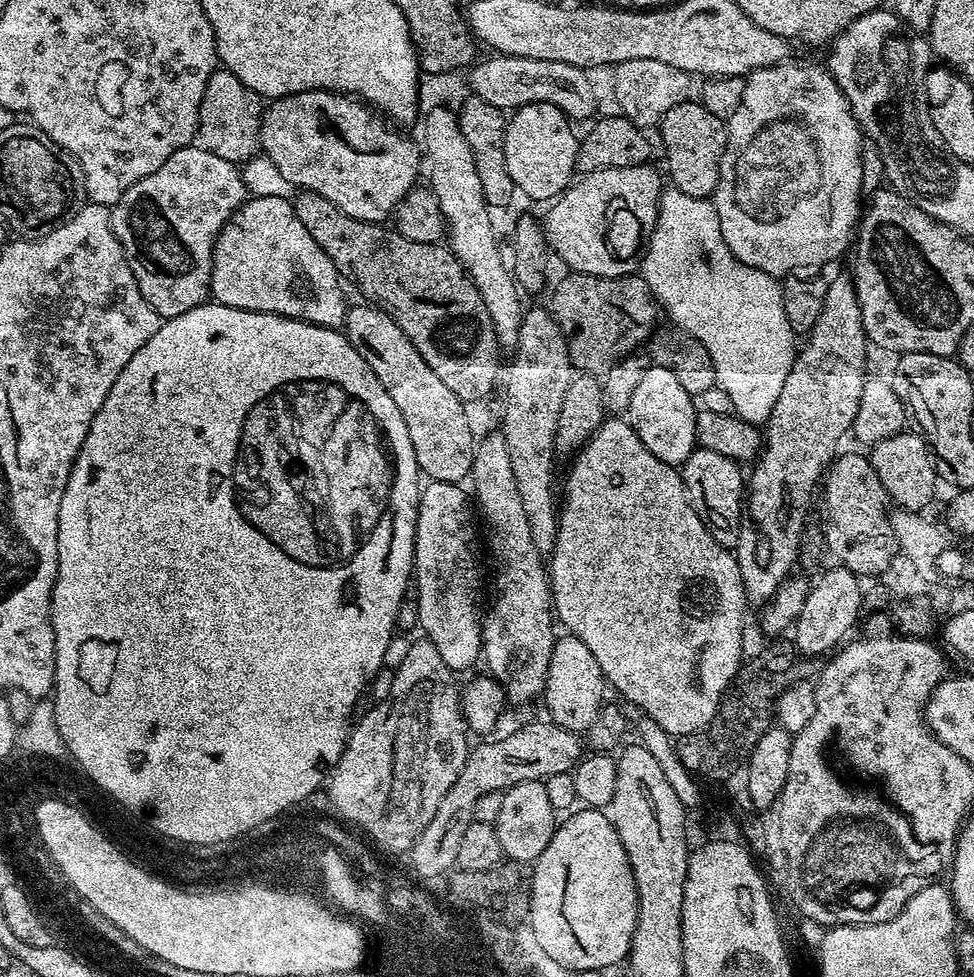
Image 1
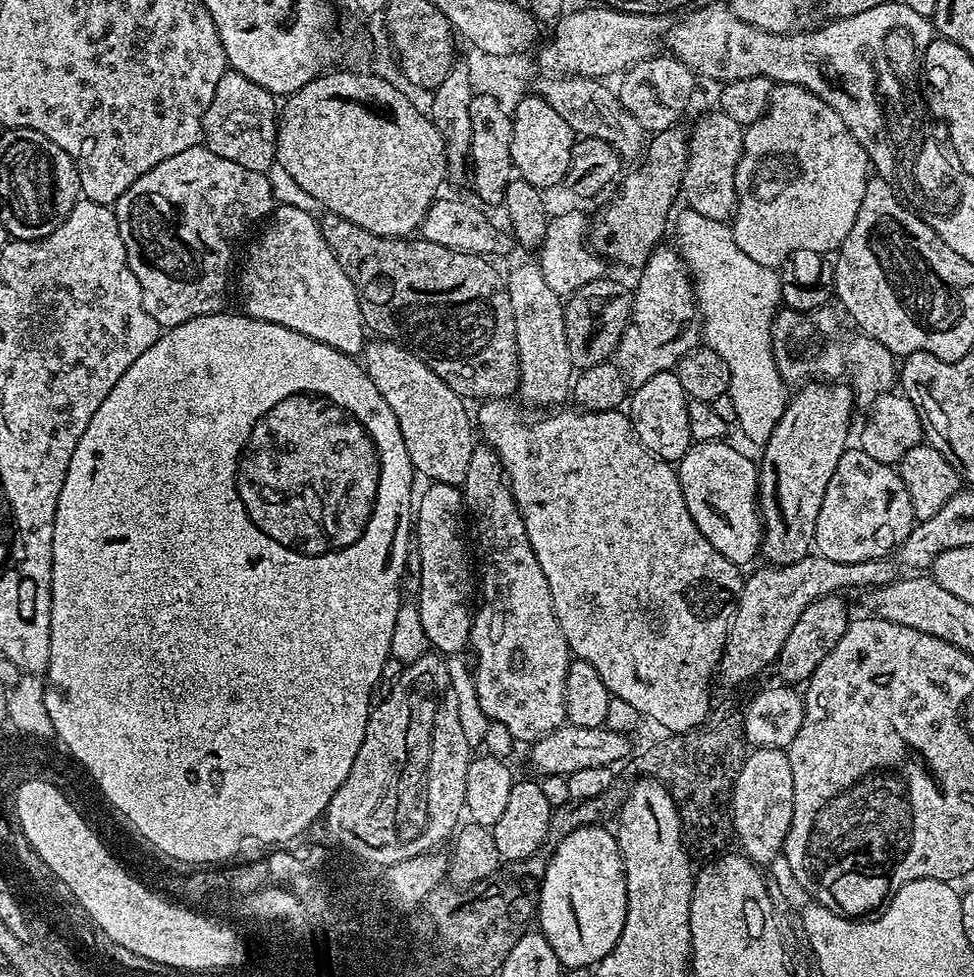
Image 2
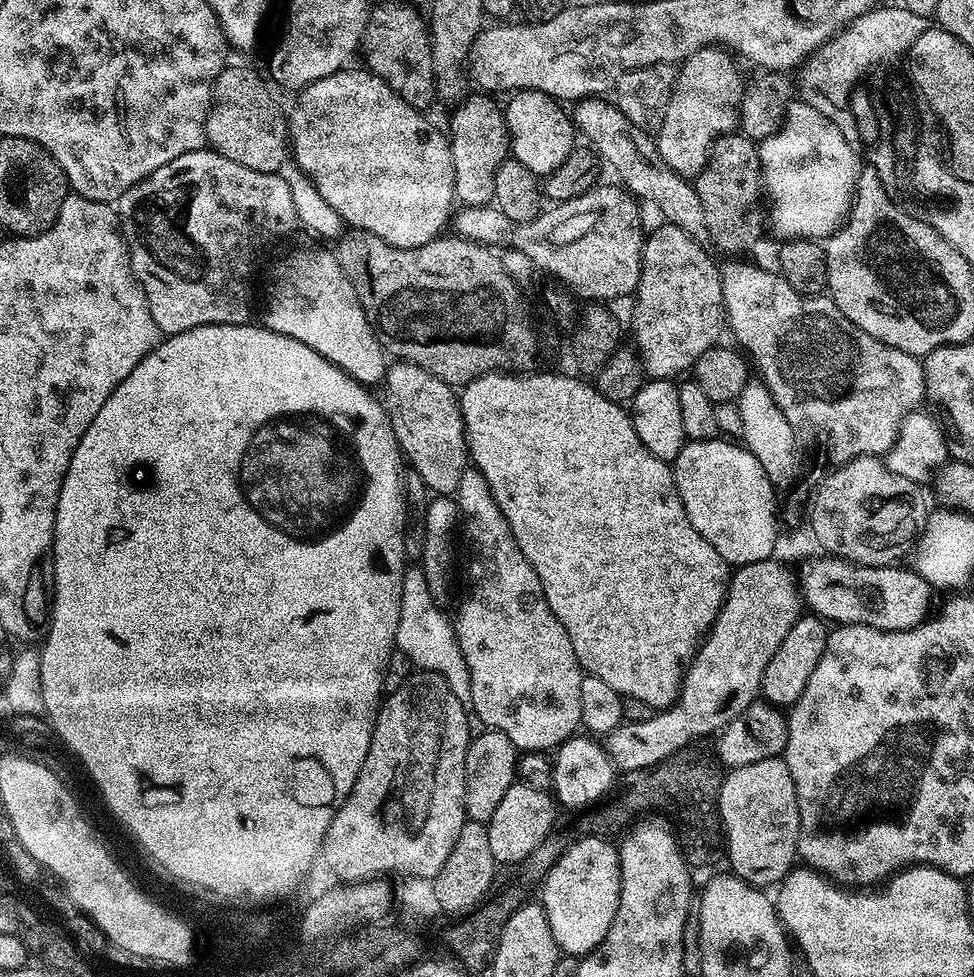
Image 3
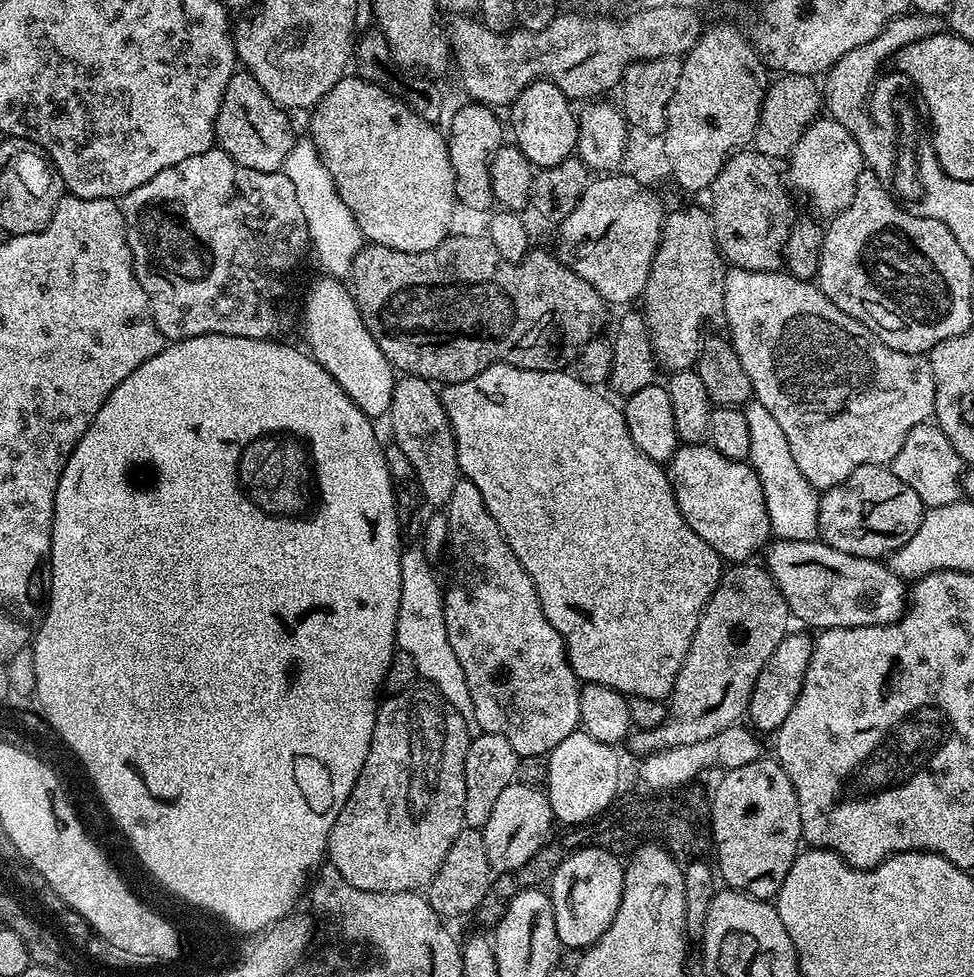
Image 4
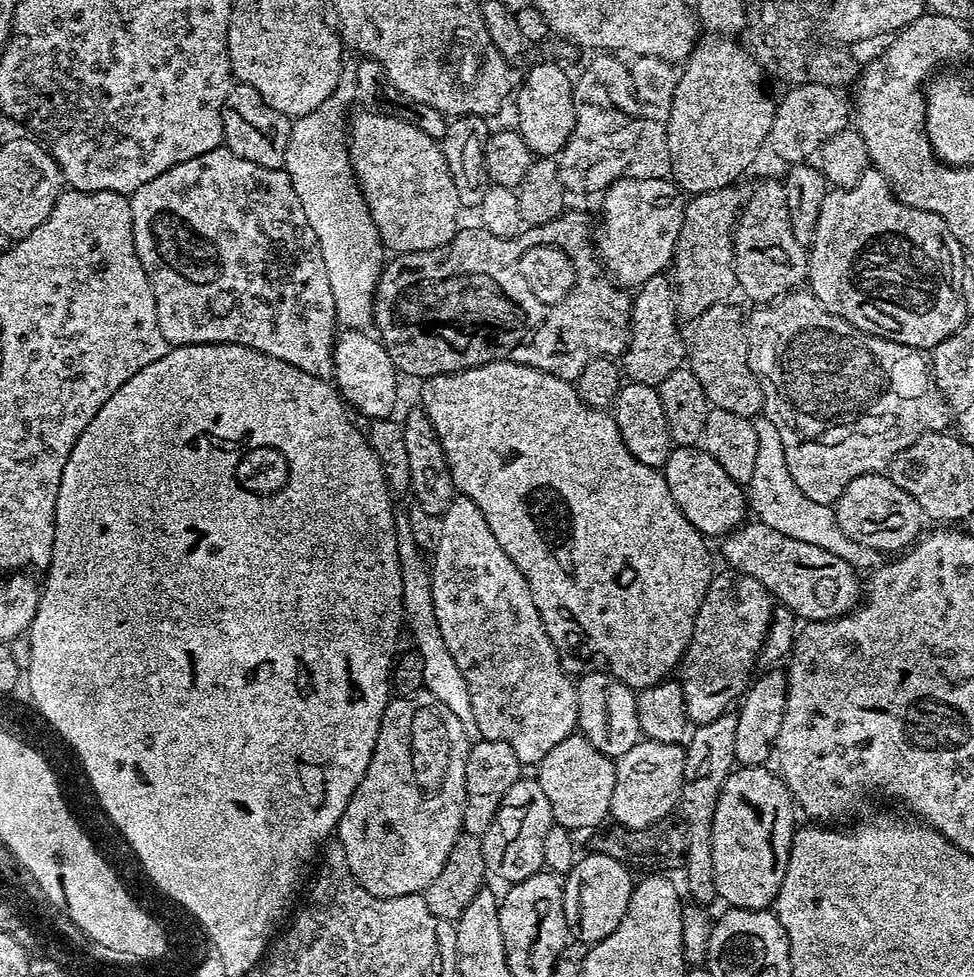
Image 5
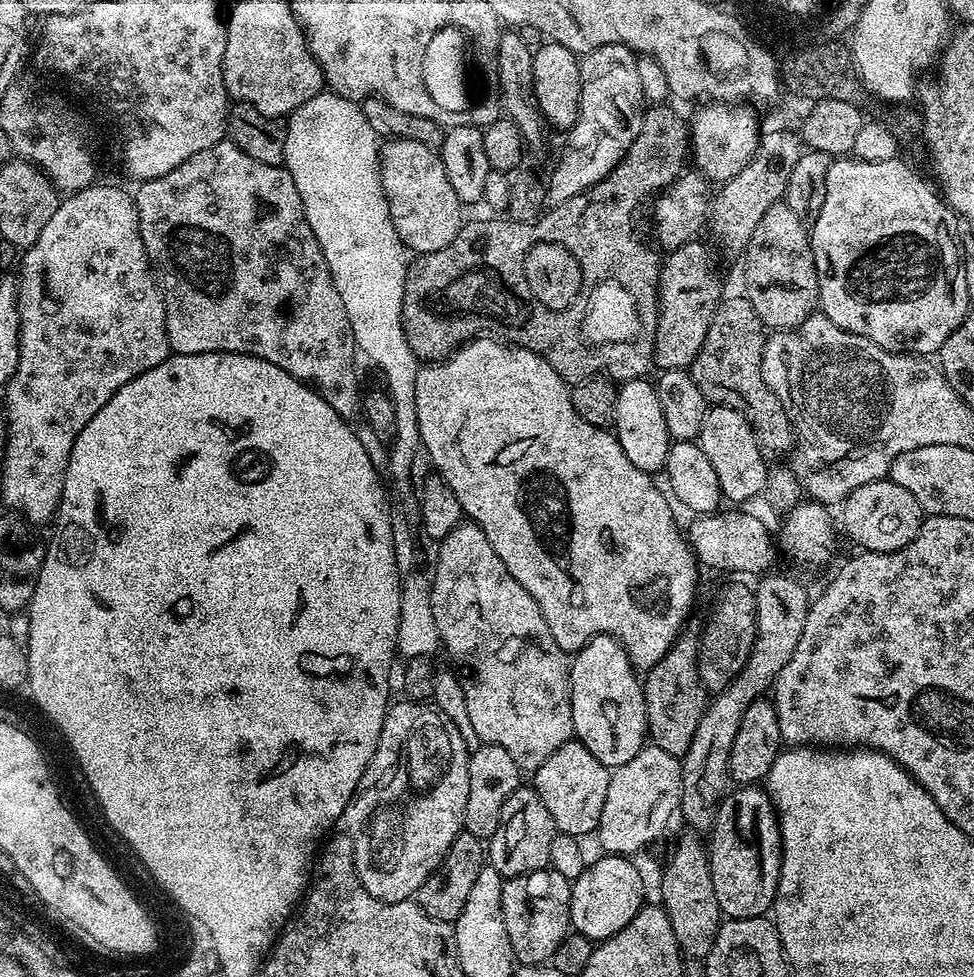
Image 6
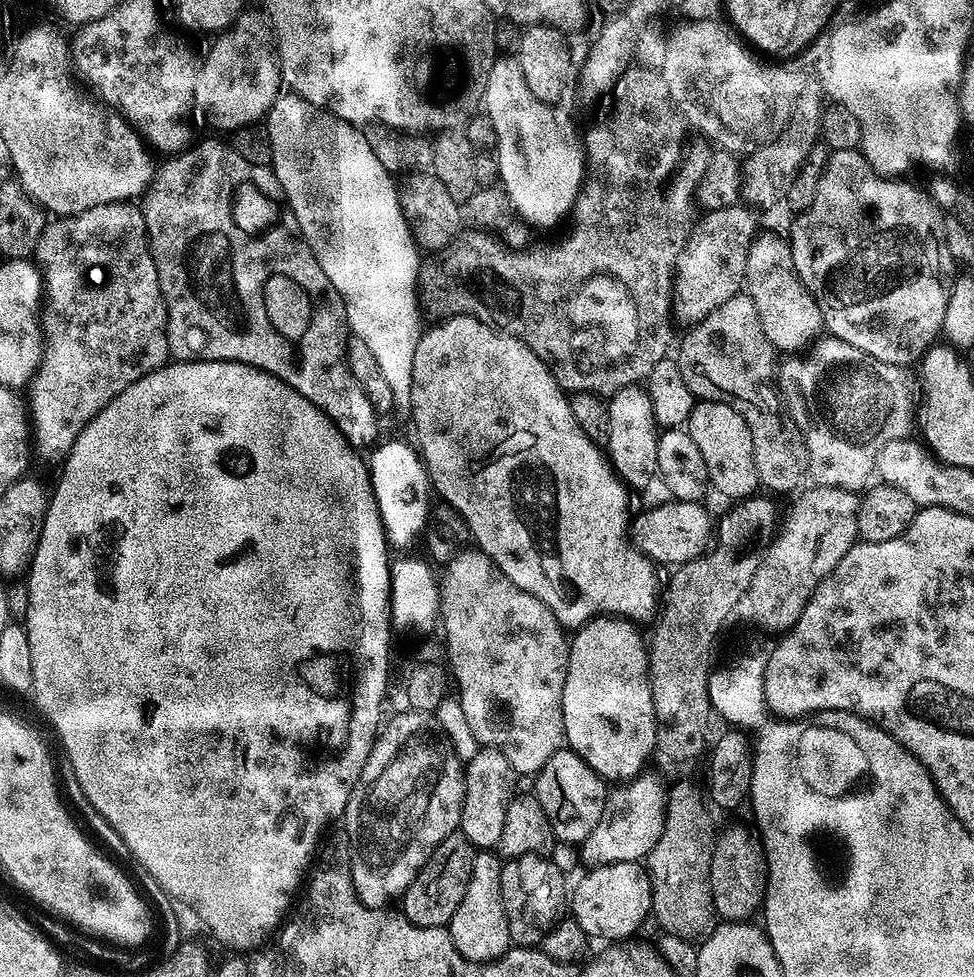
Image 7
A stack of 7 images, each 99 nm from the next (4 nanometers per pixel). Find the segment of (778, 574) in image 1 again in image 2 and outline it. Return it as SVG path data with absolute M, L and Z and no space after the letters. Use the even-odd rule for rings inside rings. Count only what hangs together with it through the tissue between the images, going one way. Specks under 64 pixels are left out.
M809 382L799 385L791 393L774 434L762 445L761 456L758 456L756 474L756 502L760 510L760 556L769 565L798 562L813 551L818 526L818 510L822 510L822 498L826 486L830 486L830 477L834 475L834 466L838 458L850 447L848 427L852 424L854 397L851 388L843 382Z

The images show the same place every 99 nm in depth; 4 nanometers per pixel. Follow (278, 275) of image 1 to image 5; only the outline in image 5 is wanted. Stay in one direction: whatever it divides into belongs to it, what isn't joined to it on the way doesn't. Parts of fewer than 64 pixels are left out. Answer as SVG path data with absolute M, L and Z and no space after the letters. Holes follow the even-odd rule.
M344 330L337 335L332 345L334 384L349 409L357 408L369 421L387 420L395 413L392 411L400 396L398 373L384 345L368 334L364 330Z

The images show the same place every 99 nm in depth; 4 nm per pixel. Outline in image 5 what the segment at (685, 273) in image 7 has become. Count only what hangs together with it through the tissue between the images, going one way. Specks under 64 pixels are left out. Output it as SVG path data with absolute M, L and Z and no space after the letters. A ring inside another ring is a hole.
M667 275L650 278L635 289L632 296L632 331L628 333L628 349L622 354L622 372L631 383L659 386L668 375L674 374L674 370L685 367L690 348L685 333L684 336L680 333L679 322L681 323L676 311L674 285Z

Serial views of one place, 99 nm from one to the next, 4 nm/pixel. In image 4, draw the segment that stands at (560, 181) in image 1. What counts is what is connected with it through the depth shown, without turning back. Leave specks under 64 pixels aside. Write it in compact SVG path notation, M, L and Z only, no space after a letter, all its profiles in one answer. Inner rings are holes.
M535 80L516 96L510 105L510 111L512 111L511 139L537 169L558 166L558 162L562 162L577 151L580 124L578 112L573 101L569 100L566 94L562 94L562 90L554 86L554 82Z

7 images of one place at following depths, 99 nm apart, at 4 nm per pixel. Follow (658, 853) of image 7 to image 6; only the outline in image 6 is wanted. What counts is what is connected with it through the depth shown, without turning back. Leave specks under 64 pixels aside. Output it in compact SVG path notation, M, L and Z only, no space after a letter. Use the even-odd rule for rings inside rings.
M686 834L677 842L662 874L660 902L667 910L681 953L689 959L703 959L713 948L722 913L714 894L707 849L700 844L701 839L697 835Z

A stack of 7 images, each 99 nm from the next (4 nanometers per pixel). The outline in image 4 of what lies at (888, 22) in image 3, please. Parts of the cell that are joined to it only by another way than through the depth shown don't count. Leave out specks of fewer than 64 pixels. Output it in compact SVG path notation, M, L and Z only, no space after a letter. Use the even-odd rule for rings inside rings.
M923 14L897 16L873 40L850 50L838 63L833 64L826 73L828 81L822 84L822 100L826 105L827 115L831 119L837 120L842 126L846 126L846 130L854 138L854 142L858 142L862 154L872 156L872 162L868 165L868 168L873 172L880 168L880 175L878 176L884 176L884 180L888 180L888 172L892 172L892 160L888 160L888 148L877 145L877 135L872 132L868 116L865 113L863 93L865 88L868 87L869 78L867 76L872 75L872 68L876 68L876 60L880 60L880 56L891 61L903 47L939 33L942 28L940 22L942 22L940 16ZM869 143L873 143L875 146L868 148Z

